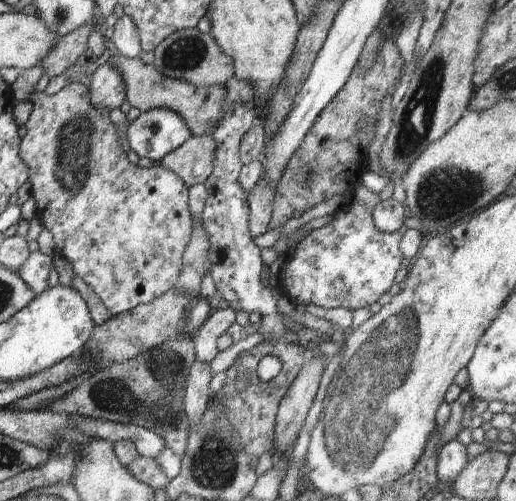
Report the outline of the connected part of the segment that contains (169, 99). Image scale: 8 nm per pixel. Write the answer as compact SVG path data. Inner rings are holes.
M113 52L108 54L108 63L111 63L126 87L126 99L133 107L141 112L149 111L157 107L167 107L181 115L187 123L193 136L210 135L209 131L218 123L223 115L223 102L227 97L228 85L210 85L209 87L197 87L189 81L181 81L161 75L151 64L145 64L141 58L127 58L124 55Z

